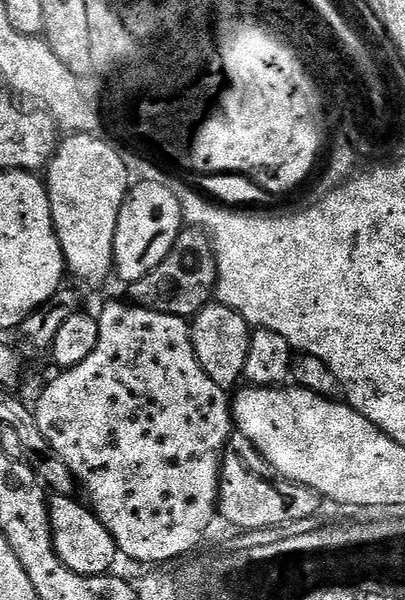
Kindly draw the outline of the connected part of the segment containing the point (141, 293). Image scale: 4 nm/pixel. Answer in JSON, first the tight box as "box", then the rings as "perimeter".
{"box":[127,226,216,318],"perimeter":[[[188,226],[181,231],[178,242],[170,254],[146,278],[127,285],[131,303],[140,308],[153,308],[162,314],[174,314],[185,318],[195,317],[213,299],[216,291],[216,251],[212,249],[209,233]]]}

